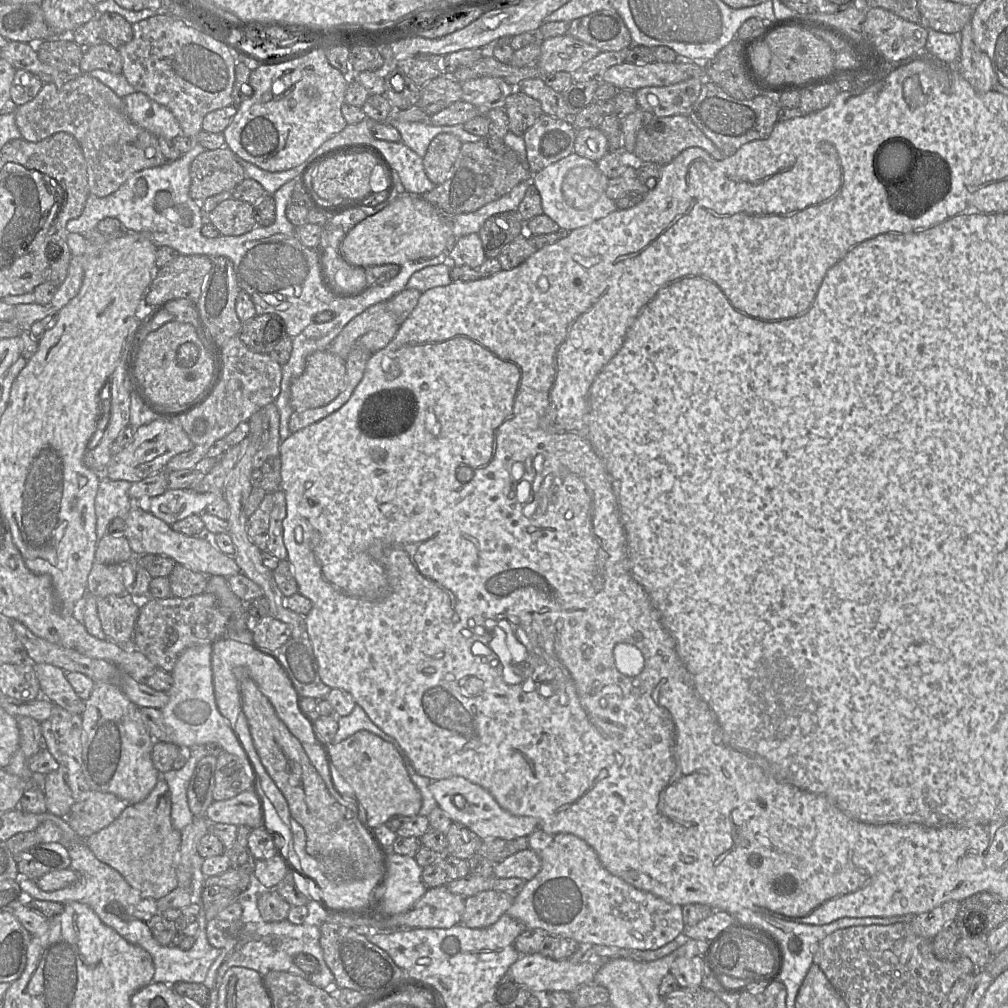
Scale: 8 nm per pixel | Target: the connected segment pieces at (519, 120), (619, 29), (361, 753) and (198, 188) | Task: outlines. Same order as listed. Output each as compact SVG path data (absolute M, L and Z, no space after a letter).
M517 88L506 98L503 109L509 119L509 131L519 136L543 115L540 102Z
M601 10L570 22L568 34L603 51L620 51L632 45L630 32L614 10Z
M358 731L339 743L326 746L326 755L351 787L350 801L354 801L358 818L373 832L394 817L413 817L422 806L420 791L411 781L403 762L403 755L396 747L369 731Z
M227 146L205 150L190 166L189 194L193 200L205 200L216 194L233 190L245 178L243 166Z

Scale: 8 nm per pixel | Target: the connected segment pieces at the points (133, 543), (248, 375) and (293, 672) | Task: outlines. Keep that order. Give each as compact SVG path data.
M133 506L124 520L125 530L123 535L127 538L135 557L147 554L166 556L175 563L208 577L219 575L228 579L241 573L234 557L221 552L210 537L187 536L176 532L172 530L170 525L138 506Z
M239 336L230 338L222 347L221 377L213 394L200 407L179 419L193 448L174 456L165 469L177 471L194 467L206 457L215 441L224 439L240 422L248 421L255 412L275 402L280 393L281 380L282 365L273 360L269 353L250 350Z
M293 631L287 642L273 654L287 672L300 697L321 700L331 691L320 678L318 662L307 635Z

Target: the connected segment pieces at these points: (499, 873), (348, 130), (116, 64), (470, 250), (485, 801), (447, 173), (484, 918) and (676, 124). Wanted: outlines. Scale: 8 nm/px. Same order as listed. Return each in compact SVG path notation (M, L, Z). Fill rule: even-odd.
M530 848L518 851L504 861L495 864L493 876L496 879L521 878L531 880L541 869L541 860Z
M366 117L359 123L347 125L342 131L326 140L316 149L302 166L334 149L355 145L373 145L371 141L375 138L372 135L372 126L376 123L377 121Z
M106 42L84 48L82 59L78 65L78 73L89 73L97 69L121 74L123 59L118 49Z
M471 233L456 239L447 252L447 259L451 266L479 268L486 259L479 235Z
M459 776L433 781L429 790L437 805L447 814L452 822L459 823L481 840L496 838L515 840L528 837L538 828L538 821L533 817L515 816L499 806L493 796L484 788Z
M440 133L431 140L423 157L423 166L427 177L436 186L451 176L462 144L461 140L451 133Z
M486 890L465 899L460 923L468 928L485 928L507 912L515 898L496 890Z
M687 115L654 117L638 132L633 156L638 164L653 163L662 167L691 147L702 148L716 160L723 160L726 157Z

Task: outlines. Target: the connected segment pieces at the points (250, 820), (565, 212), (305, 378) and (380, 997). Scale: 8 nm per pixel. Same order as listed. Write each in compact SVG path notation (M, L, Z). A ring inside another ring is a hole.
M255 785L254 788L233 798L213 801L206 811L205 818L213 823L234 824L237 827L262 827L263 809Z
M576 153L533 173L531 180L541 196L543 214L558 224L559 231L566 233L590 225L617 210L616 202L606 194L608 182L596 162Z
M317 351L309 356L300 377L291 384L291 406L306 410L327 405L346 385L346 360L329 352Z
M325 921L319 923L320 945L323 950L324 960L334 975L335 986L359 992L363 996L362 1002L365 1004L382 1002L389 997L395 996L404 985L408 984L404 971L395 964L387 952L371 943L365 935L338 924Z

